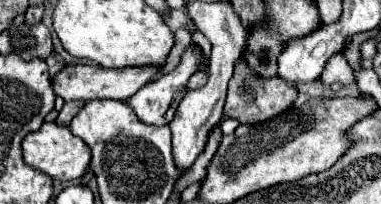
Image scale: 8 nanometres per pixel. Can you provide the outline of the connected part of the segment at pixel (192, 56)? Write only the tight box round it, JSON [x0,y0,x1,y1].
[127,41,201,125]

